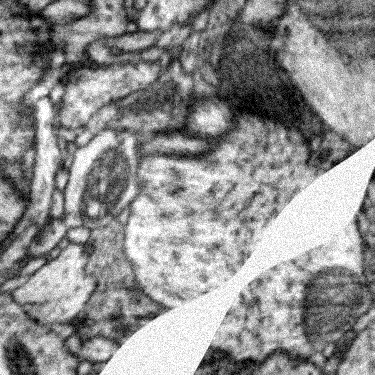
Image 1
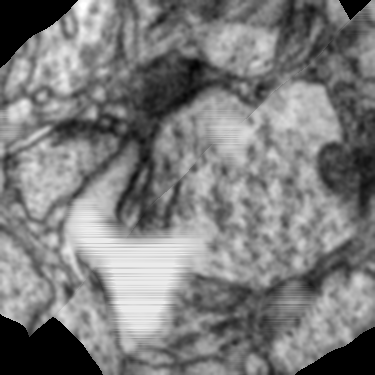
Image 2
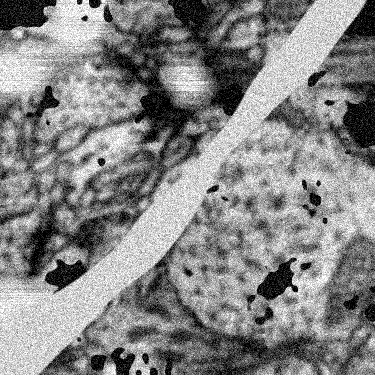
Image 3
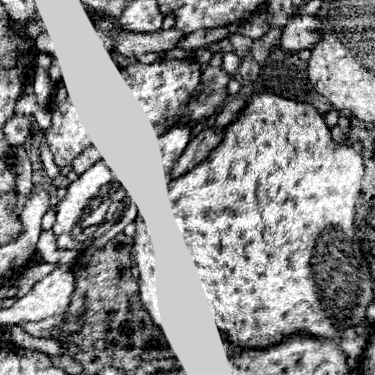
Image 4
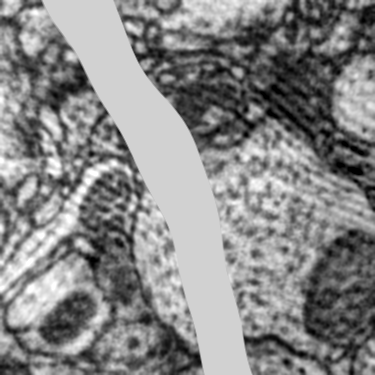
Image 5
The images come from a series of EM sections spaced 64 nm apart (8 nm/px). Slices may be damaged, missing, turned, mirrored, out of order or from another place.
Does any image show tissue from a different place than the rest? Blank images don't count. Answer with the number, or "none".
none

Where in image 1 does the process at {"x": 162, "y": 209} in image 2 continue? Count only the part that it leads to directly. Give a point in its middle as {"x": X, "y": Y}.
{"x": 181, "y": 144}

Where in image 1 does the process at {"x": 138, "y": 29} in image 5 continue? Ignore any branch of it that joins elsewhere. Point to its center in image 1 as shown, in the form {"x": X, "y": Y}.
{"x": 110, "y": 21}

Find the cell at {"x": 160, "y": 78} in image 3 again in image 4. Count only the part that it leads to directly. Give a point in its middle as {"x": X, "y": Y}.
{"x": 231, "y": 61}

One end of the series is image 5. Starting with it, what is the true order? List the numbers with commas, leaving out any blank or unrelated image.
5, 1, 4, 3, 2

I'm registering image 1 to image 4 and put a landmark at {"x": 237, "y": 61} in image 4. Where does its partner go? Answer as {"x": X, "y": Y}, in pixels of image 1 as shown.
{"x": 190, "y": 60}

